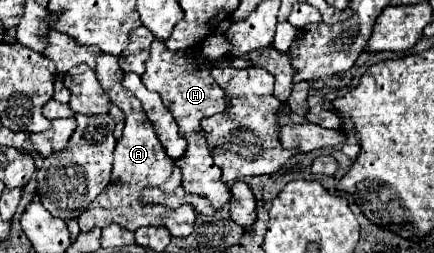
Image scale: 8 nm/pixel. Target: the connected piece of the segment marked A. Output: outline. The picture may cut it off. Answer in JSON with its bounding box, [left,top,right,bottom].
[78,53,196,237]

